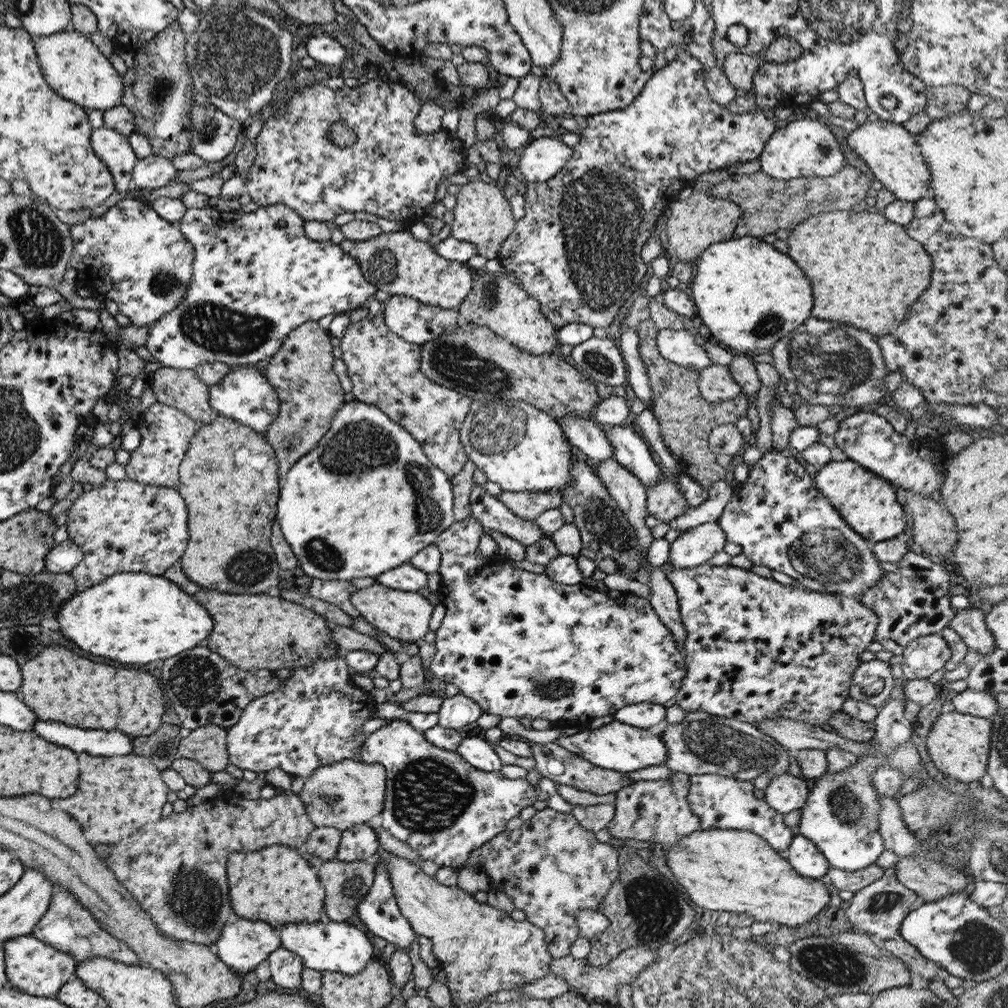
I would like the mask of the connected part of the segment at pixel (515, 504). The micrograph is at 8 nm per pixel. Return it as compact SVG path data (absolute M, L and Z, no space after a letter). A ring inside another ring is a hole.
M521 491L503 492L496 499L504 504L514 516L525 521L535 521L540 513L549 509L557 509L562 502L560 491Z

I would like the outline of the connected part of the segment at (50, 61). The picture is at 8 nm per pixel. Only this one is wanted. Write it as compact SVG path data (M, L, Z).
M73 28L47 36L32 35L31 45L35 49L43 80L47 86L65 100L70 100L85 110L101 110L121 105L122 78L111 67L107 58L97 51L88 35Z

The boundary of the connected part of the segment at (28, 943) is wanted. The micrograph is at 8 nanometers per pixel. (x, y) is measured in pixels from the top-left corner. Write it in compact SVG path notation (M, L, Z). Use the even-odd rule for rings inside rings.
M30 935L17 936L4 942L3 964L9 986L28 995L45 998L53 997L66 980L73 979L74 968L78 965L70 954L53 949Z

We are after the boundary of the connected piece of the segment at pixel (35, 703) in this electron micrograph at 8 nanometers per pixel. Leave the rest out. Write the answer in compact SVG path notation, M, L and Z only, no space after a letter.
M57 646L41 650L19 667L19 698L39 720L57 720L77 728L117 728L131 736L149 736L165 720L165 698L147 672L97 664Z

